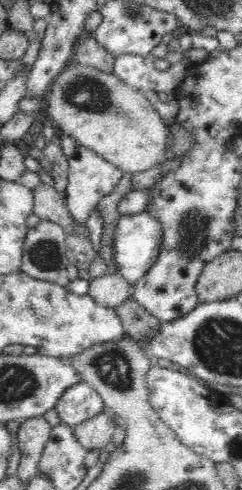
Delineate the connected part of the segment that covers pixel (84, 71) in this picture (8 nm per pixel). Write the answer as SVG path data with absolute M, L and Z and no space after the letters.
M70 62L68 68L56 76L42 103L47 106L48 117L52 118L55 128L58 128L61 134L74 137L76 142L92 149L104 160L128 174L150 170L159 166L163 160L174 157L166 149L169 127L166 127L154 105L146 99L142 90L124 84L114 73L108 74L90 66Z

